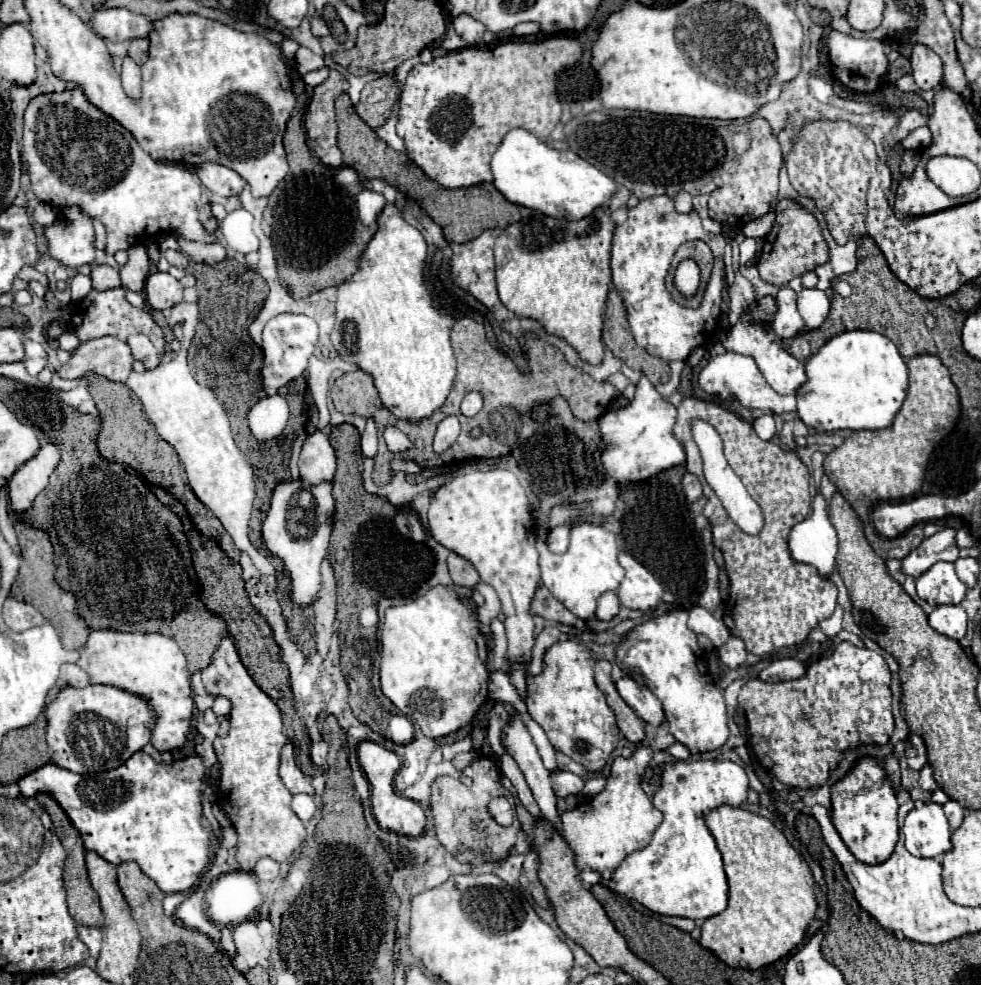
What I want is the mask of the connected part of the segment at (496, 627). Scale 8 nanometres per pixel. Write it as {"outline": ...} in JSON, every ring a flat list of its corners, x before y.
{"outline":[[498,618,492,620,490,628,492,628,492,638,494,638,494,648,490,652,486,668,490,672,498,672,504,666,504,660,506,660,506,646,508,646,506,644,506,632,504,632,504,624]]}

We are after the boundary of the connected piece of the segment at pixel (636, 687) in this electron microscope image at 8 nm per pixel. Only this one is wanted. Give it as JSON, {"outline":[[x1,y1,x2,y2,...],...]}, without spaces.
{"outline":[[624,676,616,682,618,694,624,698,624,702,648,724,660,726,666,716,662,710,662,702,648,690,648,686,642,686,634,682,630,676]]}

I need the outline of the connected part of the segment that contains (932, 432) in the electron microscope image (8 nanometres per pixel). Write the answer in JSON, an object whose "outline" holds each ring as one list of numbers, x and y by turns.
{"outline":[[922,354,908,360,910,370,910,390,896,422,884,430,862,430,852,432,850,438,842,442,834,452,830,452,824,460,824,472,838,486,838,492,850,502,854,512,864,524,866,538,874,552,880,558,898,558,914,550,924,536,902,534,898,538,888,538,886,542,876,534,870,524,870,512,880,500,902,500,916,494,924,482,924,470,932,456,932,450,938,442,942,442,948,432,952,432,954,424,960,416,960,400,958,392,954,392,954,382,950,380,948,368,940,362,938,356]]}

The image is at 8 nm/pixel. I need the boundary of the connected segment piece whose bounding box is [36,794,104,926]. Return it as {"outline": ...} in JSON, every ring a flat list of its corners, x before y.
{"outline":[[38,794,36,800,46,808,46,812,50,814,52,822,54,822,54,828,56,828,56,834,68,854,66,858,66,868,64,868,64,886,68,890,68,908,70,908,70,914,74,916,74,920,82,926,102,926,104,924,104,914,100,910,100,900,98,900,98,894,96,890,92,888,90,884,90,878,88,878,88,872,86,872,86,864,84,864,84,856,86,856,86,848,84,848,84,842,80,838,80,832,72,826,70,818,66,816,66,812,60,808,60,804,50,796,50,794]]}

